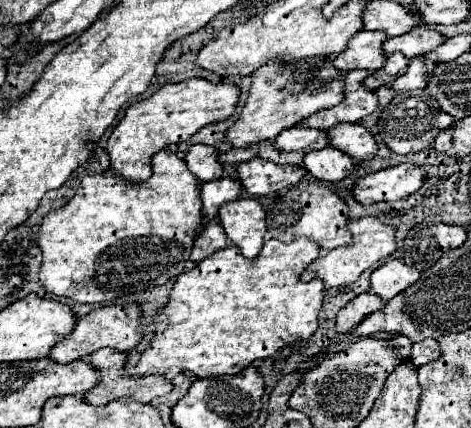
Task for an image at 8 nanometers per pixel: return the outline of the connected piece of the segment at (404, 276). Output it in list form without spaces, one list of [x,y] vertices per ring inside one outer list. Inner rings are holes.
[[[390,258],[386,264],[376,268],[370,278],[370,292],[378,294],[384,300],[394,298],[400,290],[408,288],[420,278],[420,272],[412,266],[406,266],[402,260]]]

